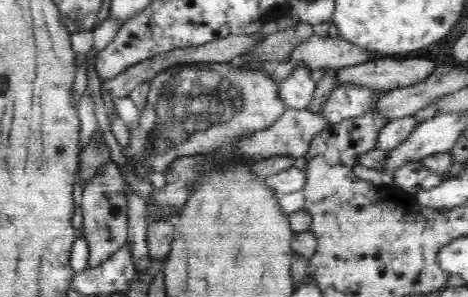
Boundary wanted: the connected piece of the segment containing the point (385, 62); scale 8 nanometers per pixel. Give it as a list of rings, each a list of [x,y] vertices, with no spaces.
[[[381,57],[375,62],[341,68],[337,70],[335,77],[339,85],[354,82],[389,92],[427,79],[435,68],[434,62],[425,58],[405,58],[405,61],[393,61],[389,57]]]

